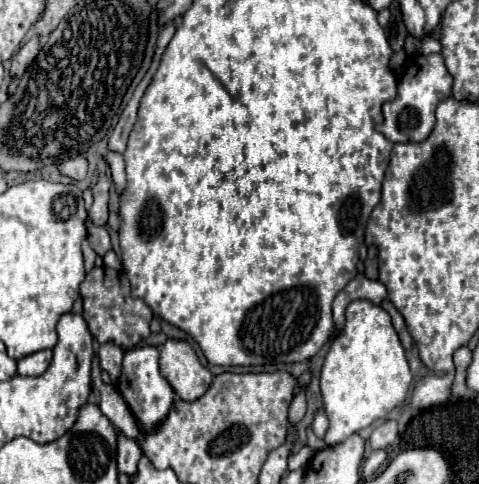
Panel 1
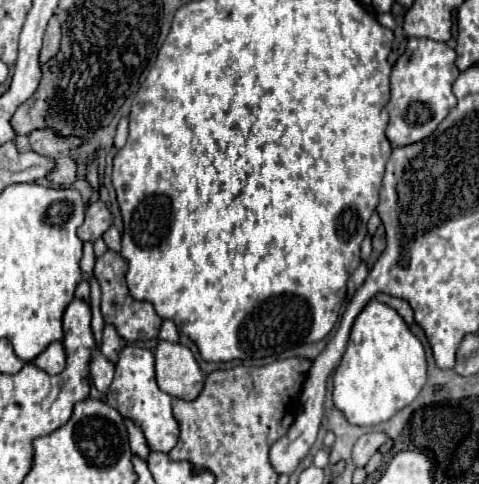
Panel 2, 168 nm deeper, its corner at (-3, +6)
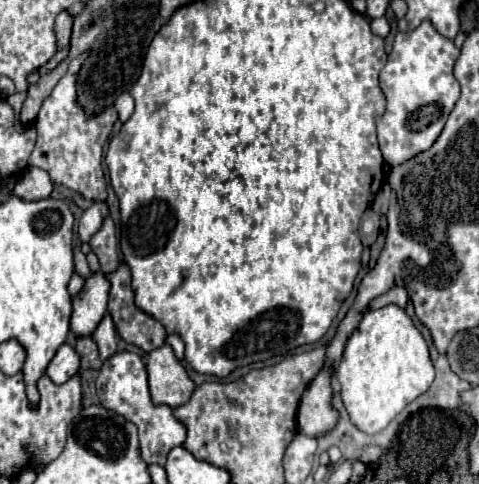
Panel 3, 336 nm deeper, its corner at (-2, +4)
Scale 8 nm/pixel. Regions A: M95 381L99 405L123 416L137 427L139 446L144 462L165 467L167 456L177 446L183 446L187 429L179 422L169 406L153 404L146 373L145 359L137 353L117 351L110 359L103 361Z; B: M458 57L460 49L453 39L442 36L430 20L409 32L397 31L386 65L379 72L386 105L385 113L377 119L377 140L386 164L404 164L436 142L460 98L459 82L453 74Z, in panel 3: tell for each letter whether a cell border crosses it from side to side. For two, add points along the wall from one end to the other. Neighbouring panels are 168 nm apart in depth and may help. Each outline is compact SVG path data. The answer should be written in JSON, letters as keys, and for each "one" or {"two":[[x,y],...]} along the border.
{"A":"one","B":"one"}

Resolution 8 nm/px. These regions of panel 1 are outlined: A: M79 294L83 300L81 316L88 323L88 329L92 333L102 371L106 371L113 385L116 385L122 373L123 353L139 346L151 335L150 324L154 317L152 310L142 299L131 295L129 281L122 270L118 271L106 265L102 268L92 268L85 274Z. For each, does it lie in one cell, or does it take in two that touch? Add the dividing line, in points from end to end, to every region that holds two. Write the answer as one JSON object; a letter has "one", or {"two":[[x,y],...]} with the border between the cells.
{"A":{"two":[[96,346],[106,341],[112,341],[124,351]]}}

